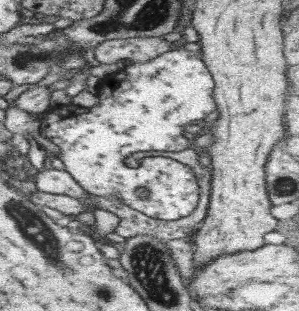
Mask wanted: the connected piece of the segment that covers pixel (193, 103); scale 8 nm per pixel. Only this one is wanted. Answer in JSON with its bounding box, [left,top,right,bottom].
[39,49,215,222]

